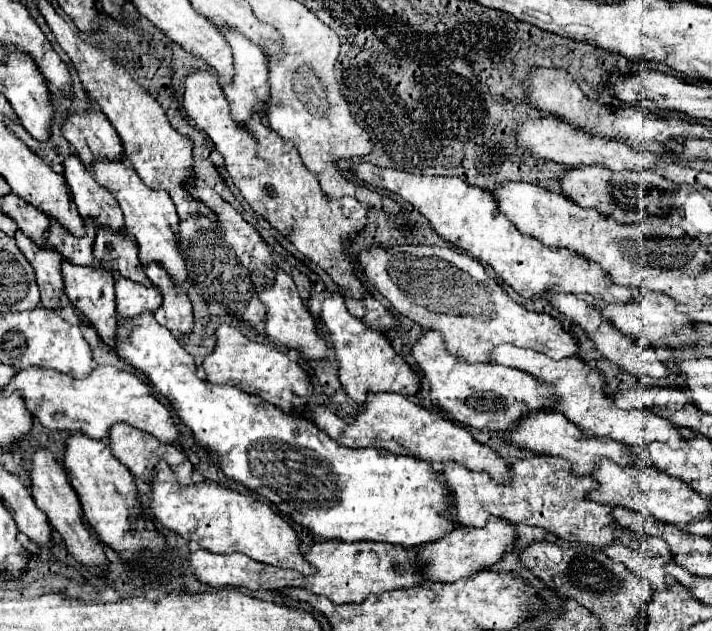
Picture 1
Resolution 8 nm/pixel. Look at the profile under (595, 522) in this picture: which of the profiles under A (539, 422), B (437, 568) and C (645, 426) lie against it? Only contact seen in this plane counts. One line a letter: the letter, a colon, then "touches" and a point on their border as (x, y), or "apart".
A: touches (566, 460)
B: touches (486, 522)
C: apart

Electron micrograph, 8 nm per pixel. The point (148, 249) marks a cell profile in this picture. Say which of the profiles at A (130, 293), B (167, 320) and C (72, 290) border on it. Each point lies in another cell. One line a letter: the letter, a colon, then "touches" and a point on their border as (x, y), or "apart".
A: apart
B: touches (166, 274)
C: apart

